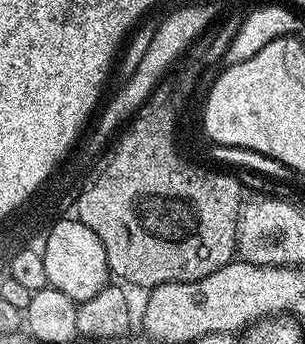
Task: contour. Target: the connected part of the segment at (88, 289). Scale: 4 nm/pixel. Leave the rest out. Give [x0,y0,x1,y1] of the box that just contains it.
[42,220,110,304]

